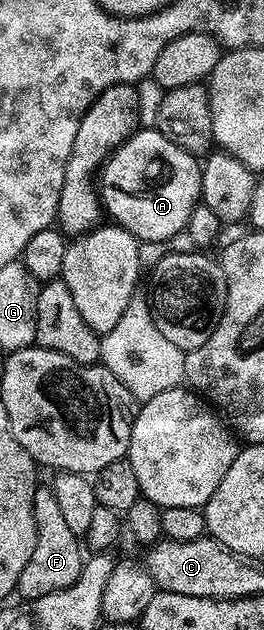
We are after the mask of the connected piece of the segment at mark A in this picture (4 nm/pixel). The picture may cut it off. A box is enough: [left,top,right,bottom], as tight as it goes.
[100,129,202,241]

